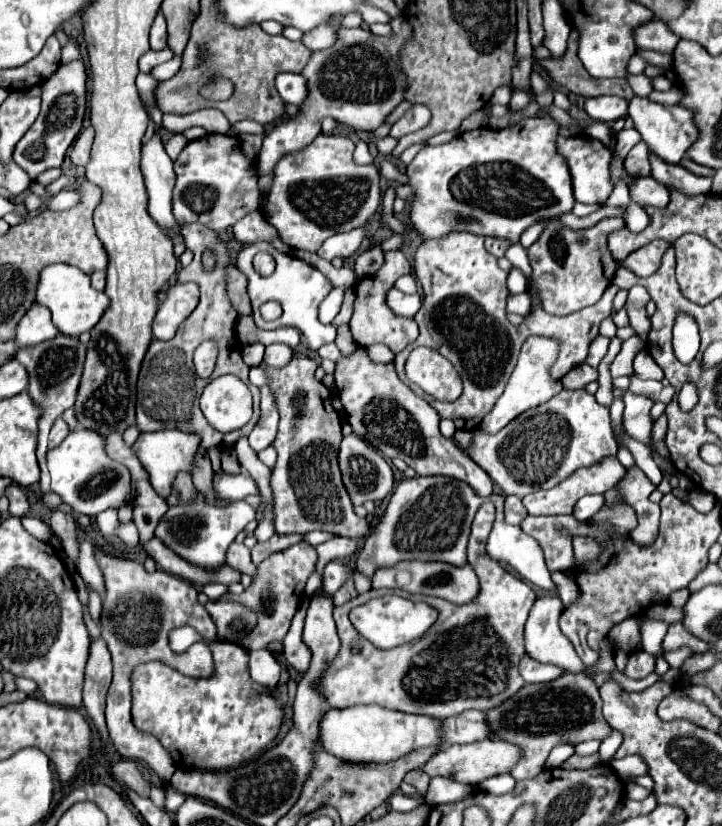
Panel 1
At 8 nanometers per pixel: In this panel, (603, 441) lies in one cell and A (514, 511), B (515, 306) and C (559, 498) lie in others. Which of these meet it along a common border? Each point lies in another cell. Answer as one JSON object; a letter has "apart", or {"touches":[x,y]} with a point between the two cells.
{"A":{"touches":[514,495]},"B":"apart","C":{"touches":[569,475]}}

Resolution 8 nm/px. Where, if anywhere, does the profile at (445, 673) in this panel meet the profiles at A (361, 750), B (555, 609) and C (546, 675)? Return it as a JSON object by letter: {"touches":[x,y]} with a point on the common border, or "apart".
{"A":{"touches":[384,707]},"B":{"touches":[525,624]},"C":{"touches":[518,670]}}

